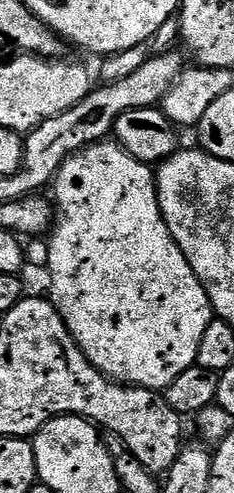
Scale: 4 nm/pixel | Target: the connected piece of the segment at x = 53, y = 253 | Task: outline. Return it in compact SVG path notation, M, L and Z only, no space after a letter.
M103 141L93 143L91 147L86 147L83 151L78 151L66 159L52 180L53 187L52 199L56 204L57 215L56 224L49 236L51 239L48 266L52 275L52 287L48 296L50 302L60 313L64 325L70 330L71 337L84 353L84 357L88 357L88 361L97 371L101 371L103 375L109 375L111 379L123 385L147 387L149 391L165 392L166 387L172 385L172 381L176 381L180 373L184 373L184 369L197 364L204 329L208 329L208 325L216 316L204 285L196 277L196 273L192 273L192 265L188 265L188 257L184 257L180 245L176 243L164 221L164 213L160 209L158 200L155 168L151 164L141 163L139 159L132 157L117 141Z

